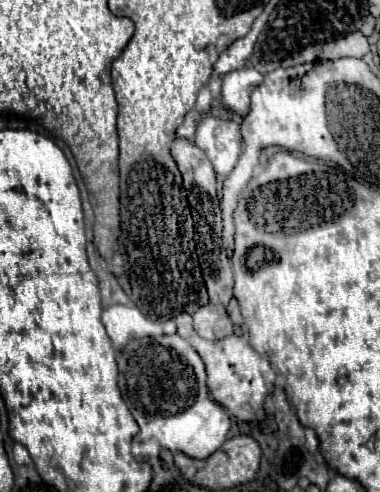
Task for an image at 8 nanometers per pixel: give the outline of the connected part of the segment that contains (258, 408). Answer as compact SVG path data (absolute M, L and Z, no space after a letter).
M182 313L176 317L178 325L178 335L184 337L196 353L202 357L208 373L208 389L210 395L216 403L224 405L238 421L258 421L264 417L264 397L272 393L274 389L274 379L276 373L272 371L268 357L256 353L244 337L238 335L228 335L224 339L208 341L202 339L194 327L192 327L192 317L188 313Z

